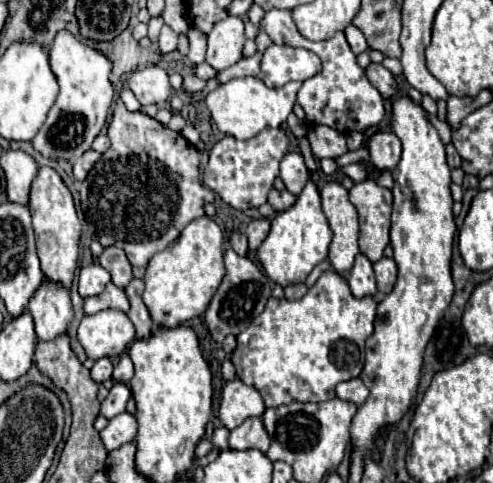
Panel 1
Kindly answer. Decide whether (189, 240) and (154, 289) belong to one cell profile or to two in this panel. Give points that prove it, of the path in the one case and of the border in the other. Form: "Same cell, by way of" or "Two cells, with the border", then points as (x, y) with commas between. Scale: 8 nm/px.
Same cell, by way of (169, 266)

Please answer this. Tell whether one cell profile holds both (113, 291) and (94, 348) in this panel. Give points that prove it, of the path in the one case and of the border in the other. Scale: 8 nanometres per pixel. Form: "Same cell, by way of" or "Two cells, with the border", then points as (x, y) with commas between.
Two cells, with the border (86, 315), (97, 314), (97, 312), (102, 312), (103, 310), (108, 309), (120, 310), (121, 312), (127, 313)

